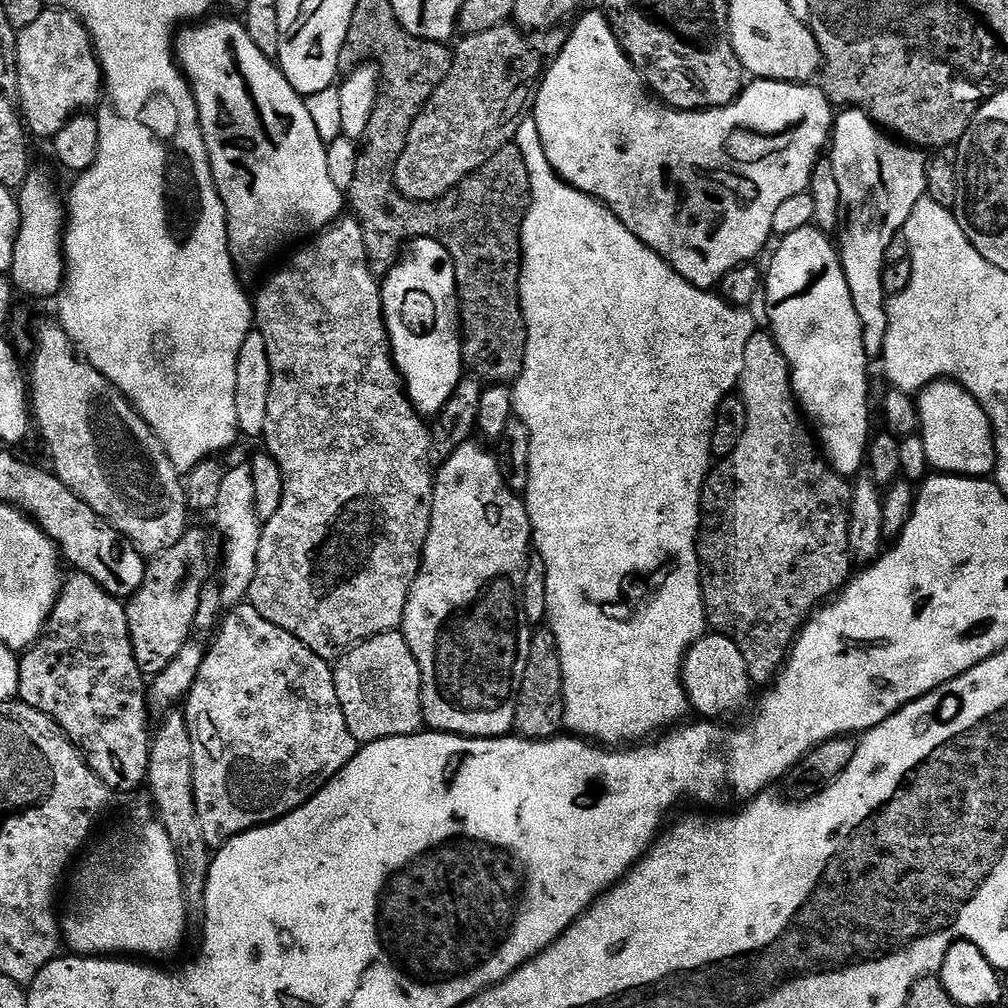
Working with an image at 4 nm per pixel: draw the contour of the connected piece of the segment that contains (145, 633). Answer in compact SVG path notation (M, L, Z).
M195 526L189 527L184 537L174 546L170 546L170 550L166 550L161 556L153 556L147 561L144 584L126 604L134 662L138 662L138 670L145 678L155 678L158 674L162 674L162 670L166 670L166 666L178 656L178 652L193 635L193 624L198 611L202 586L206 586L209 580L208 536L202 529L195 528Z

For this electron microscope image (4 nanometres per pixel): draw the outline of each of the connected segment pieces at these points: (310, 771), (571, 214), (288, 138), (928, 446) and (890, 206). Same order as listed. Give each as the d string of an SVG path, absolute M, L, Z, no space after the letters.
M243 602L233 607L220 620L215 638L216 641L212 645L207 645L200 673L188 692L182 711L188 722L190 742L193 743L193 796L202 837L210 849L219 850L226 842L241 836L243 832L249 832L251 828L260 828L263 824L272 824L301 808L319 788L325 788L355 758L358 745L354 734L350 734L346 726L346 714L342 714L342 706L338 706L338 690L334 686L332 673L333 665L318 654L314 654L310 646L298 642L294 634L274 626L274 622L266 622L266 618L262 618L262 614L258 614L258 610L254 610L252 604Z
M525 118L521 120L516 139L514 141L516 149L522 154L526 162L526 174L530 178L530 190L532 191L532 204L528 207L528 213L524 219L524 225L520 227L520 250L522 253L522 263L520 265L520 308L524 312L524 325L528 341L526 342L526 354L524 355L524 369L522 374L514 382L512 388L512 411L515 419L520 420L526 426L528 437L530 438L530 478L528 487L522 493L524 504L528 508L528 517L532 527L532 544L534 552L545 564L546 576L546 606L548 614L546 619L547 627L550 629L553 638L556 640L557 654L560 656L561 670L560 676L564 679L564 728L569 733L583 738L589 742L595 742L600 746L632 746L637 742L644 742L649 739L651 732L659 733L661 730L671 729L679 725L685 719L684 715L689 715L690 705L688 695L684 692L684 681L680 679L680 672L684 668L684 656L693 644L699 642L701 636L705 635L708 628L708 616L704 613L704 595L700 585L700 559L696 553L696 538L700 535L702 527L702 513L700 510L700 493L704 491L704 482L708 478L710 469L714 464L712 454L712 431L716 421L716 411L725 398L739 385L742 374L742 358L746 358L746 342L758 331L758 324L751 316L748 308L738 308L734 304L728 303L723 296L707 288L699 288L686 278L682 278L670 265L663 260L654 250L650 250L622 222L610 211L607 204L601 200L595 200L585 192L579 192L576 188L571 188L568 183L560 179L560 176L552 169L550 162L544 153L542 138L538 134L538 122L535 118Z
M209 19L207 22L197 23L195 26L181 27L174 40L174 55L179 63L180 71L188 77L188 82L192 86L192 93L196 99L200 129L206 142L208 161L212 167L212 177L226 210L228 245L232 251L232 261L236 264L237 269L244 270L244 268L262 267L268 260L268 252L282 247L287 240L292 240L295 236L308 238L313 234L323 232L329 224L335 224L337 220L341 219L343 212L340 211L343 208L345 211L346 196L345 193L338 190L338 186L334 186L334 181L330 178L330 170L326 170L328 145L322 142L322 138L318 138L318 130L314 127L314 121L310 118L310 110L306 110L304 105L305 97L298 95L294 86L290 86L290 82L284 76L284 73L280 71L279 63L273 62L269 56L262 54L262 50L258 50L258 46L254 46L254 38L250 38L247 27L239 19L224 19L228 20Z
M936 380L918 393L919 431L929 469L949 476L988 478L997 471L996 438L992 423L973 396L954 380Z
M845 108L835 117L830 137L830 159L834 166L834 178L838 178L840 191L840 226L838 251L842 270L846 274L846 286L850 286L850 298L854 298L854 310L858 310L858 322L862 322L862 342L869 358L884 355L886 330L888 329L888 301L884 294L884 255L886 246L903 229L914 206L925 199L928 191L929 157L921 149L909 146L881 130L859 108Z

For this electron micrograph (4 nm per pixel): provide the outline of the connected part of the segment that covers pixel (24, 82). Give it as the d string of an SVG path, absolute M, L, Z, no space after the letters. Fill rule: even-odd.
M49 7L35 22L30 22L30 26L19 29L16 37L16 69L20 87L18 108L27 131L33 137L56 136L71 116L95 109L102 99L100 63L96 61L96 50L92 46L90 34L83 22L65 9Z

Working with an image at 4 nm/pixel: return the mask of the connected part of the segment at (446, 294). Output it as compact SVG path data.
M417 238L407 245L406 251L383 277L380 290L384 321L388 327L388 341L392 344L392 361L404 380L404 391L417 412L425 418L435 416L454 394L461 376L465 375L462 336L458 331L458 301L456 298L456 275L450 254L436 240Z

